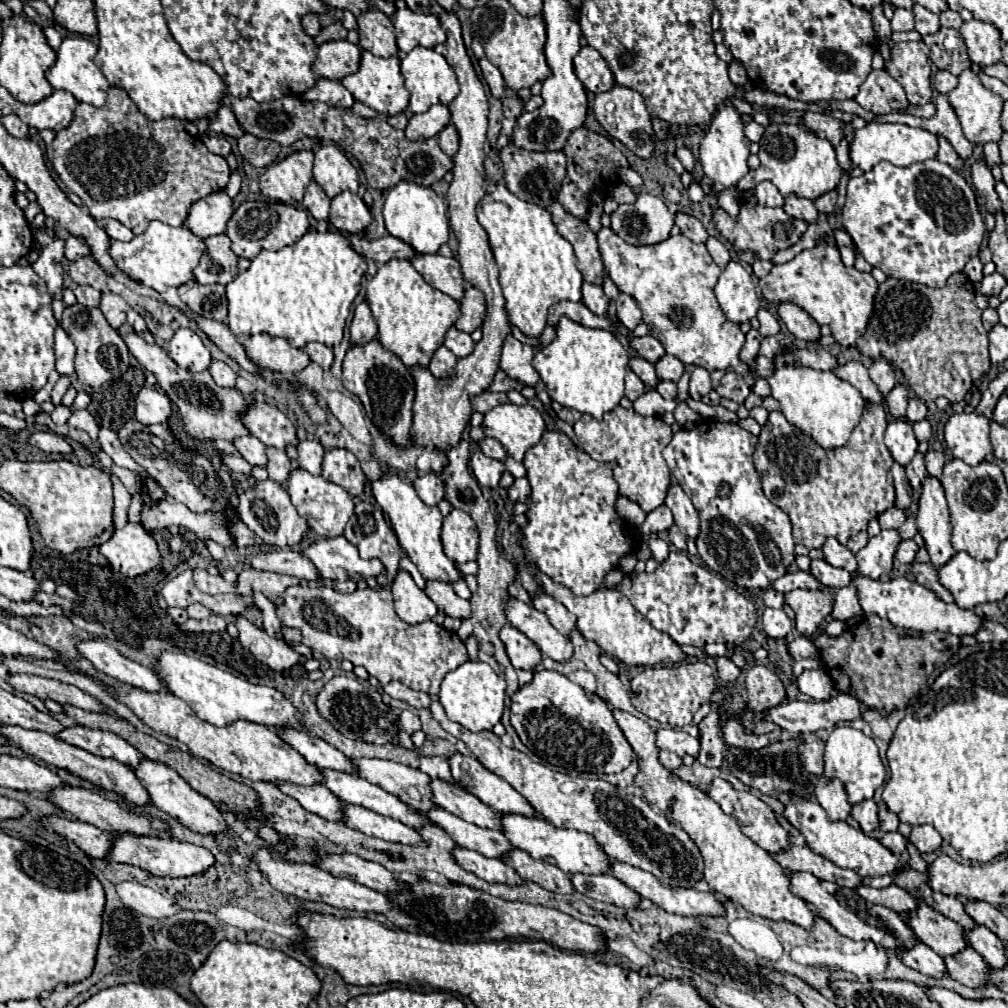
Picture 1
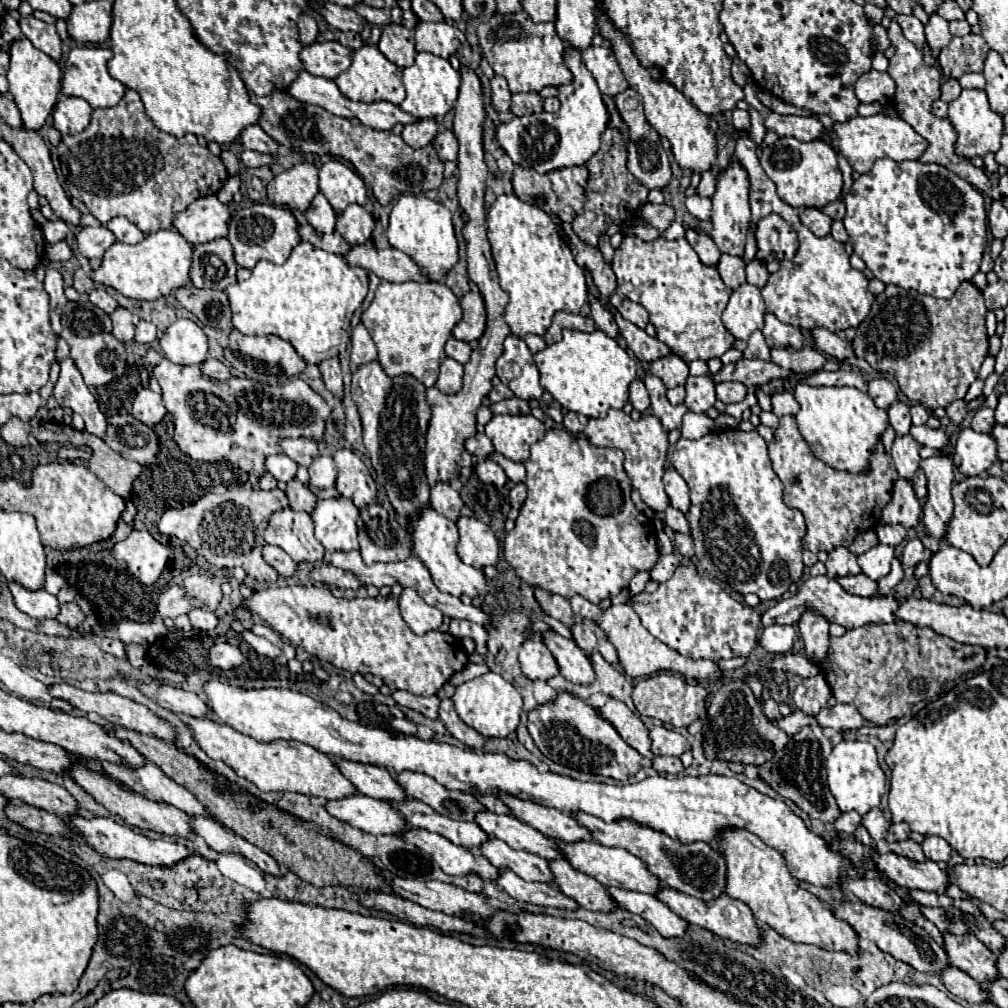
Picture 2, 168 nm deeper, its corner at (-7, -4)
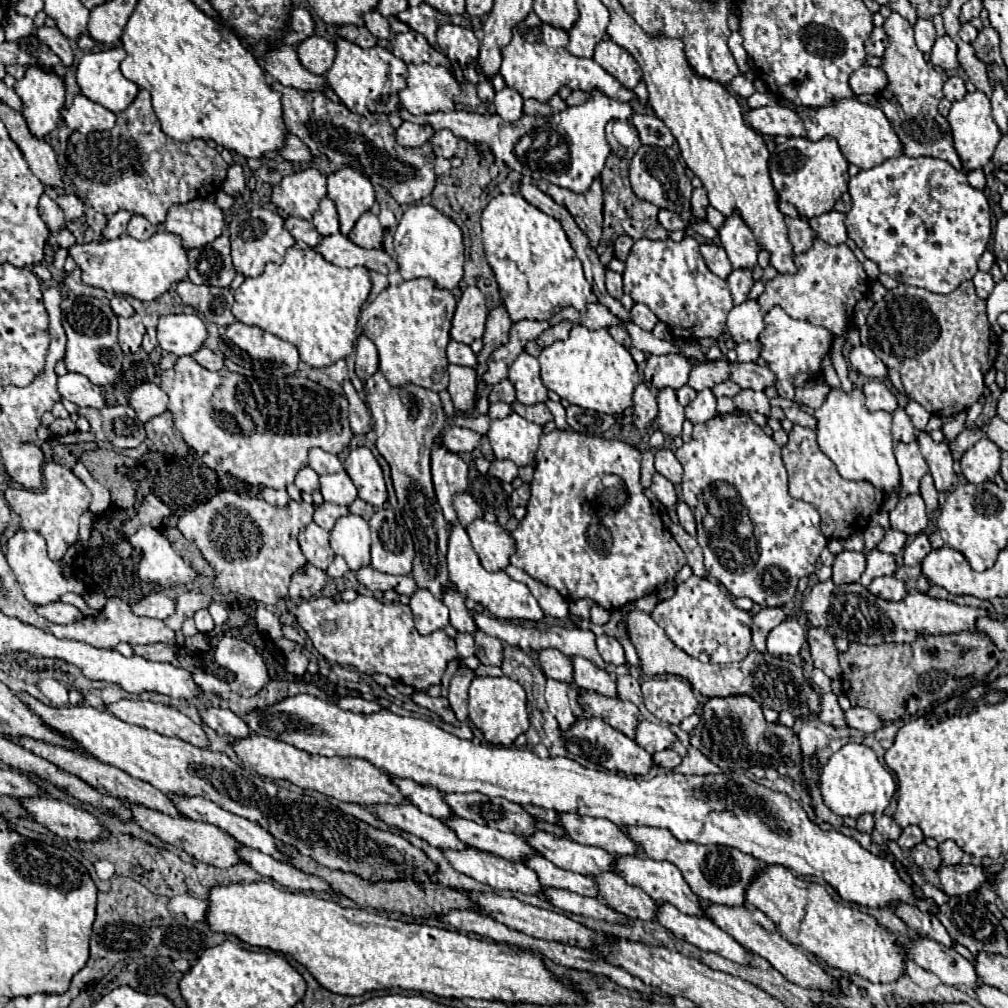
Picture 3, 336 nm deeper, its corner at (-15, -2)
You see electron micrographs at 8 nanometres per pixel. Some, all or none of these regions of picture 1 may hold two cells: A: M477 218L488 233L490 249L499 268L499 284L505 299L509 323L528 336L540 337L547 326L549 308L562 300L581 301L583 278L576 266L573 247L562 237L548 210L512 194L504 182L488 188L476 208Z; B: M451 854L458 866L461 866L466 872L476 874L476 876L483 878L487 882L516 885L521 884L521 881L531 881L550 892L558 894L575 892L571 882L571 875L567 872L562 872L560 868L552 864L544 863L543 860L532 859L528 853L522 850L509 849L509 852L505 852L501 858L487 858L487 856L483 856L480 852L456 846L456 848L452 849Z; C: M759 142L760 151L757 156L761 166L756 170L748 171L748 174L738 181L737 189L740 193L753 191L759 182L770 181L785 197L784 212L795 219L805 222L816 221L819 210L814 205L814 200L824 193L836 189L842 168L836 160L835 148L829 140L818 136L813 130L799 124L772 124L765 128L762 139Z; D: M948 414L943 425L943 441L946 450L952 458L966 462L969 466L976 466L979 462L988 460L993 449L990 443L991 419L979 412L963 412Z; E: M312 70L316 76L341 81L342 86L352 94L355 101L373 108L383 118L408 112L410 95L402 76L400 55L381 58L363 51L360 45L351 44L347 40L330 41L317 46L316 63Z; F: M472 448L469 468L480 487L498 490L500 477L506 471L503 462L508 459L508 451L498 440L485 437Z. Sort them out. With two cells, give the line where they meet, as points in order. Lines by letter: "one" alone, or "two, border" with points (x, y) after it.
A: one
B: two, border (501, 858), (512, 868), (522, 880)
C: two, border (785, 197), (790, 193), (795, 193), (813, 200)
D: one
E: two, border (362, 50), (358, 69), (353, 73), (345, 75), (340, 80)
F: two, border (476, 447), (478, 446), (488, 456), (502, 462)

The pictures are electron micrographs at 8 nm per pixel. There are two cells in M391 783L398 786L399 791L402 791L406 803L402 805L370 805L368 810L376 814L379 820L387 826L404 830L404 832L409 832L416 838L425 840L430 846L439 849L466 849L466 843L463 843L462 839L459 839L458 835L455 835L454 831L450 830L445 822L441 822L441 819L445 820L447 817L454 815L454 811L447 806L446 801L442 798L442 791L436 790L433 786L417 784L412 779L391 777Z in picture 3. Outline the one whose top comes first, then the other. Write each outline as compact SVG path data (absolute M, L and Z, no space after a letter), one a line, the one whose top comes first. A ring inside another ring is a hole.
M391 777L391 783L399 787L406 803L418 806L423 813L444 820L454 815L454 811L447 806L446 801L442 798L442 791L436 790L433 786L420 785L412 779L398 777Z
M413 804L370 805L368 810L376 814L377 818L387 826L409 832L416 838L425 840L430 846L439 849L466 849L466 843L463 843L462 839L459 839L445 822L423 813L418 806Z

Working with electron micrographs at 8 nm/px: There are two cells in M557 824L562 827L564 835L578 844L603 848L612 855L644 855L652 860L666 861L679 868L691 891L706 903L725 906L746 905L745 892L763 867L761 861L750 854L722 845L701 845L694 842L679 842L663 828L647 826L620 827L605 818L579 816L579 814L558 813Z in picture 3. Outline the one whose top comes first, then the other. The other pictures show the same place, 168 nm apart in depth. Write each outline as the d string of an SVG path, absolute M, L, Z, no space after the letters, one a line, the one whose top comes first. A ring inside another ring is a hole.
M561 812L557 814L557 824L566 837L578 844L603 848L612 855L638 855L637 846L625 835L624 827L605 818Z
M628 826L624 827L624 831L631 842L637 846L638 855L675 864L691 887L691 891L706 903L725 906L746 905L745 892L758 870L763 867L761 861L735 848L731 849L731 847L717 844L701 845L694 842L679 842L669 830L663 828Z

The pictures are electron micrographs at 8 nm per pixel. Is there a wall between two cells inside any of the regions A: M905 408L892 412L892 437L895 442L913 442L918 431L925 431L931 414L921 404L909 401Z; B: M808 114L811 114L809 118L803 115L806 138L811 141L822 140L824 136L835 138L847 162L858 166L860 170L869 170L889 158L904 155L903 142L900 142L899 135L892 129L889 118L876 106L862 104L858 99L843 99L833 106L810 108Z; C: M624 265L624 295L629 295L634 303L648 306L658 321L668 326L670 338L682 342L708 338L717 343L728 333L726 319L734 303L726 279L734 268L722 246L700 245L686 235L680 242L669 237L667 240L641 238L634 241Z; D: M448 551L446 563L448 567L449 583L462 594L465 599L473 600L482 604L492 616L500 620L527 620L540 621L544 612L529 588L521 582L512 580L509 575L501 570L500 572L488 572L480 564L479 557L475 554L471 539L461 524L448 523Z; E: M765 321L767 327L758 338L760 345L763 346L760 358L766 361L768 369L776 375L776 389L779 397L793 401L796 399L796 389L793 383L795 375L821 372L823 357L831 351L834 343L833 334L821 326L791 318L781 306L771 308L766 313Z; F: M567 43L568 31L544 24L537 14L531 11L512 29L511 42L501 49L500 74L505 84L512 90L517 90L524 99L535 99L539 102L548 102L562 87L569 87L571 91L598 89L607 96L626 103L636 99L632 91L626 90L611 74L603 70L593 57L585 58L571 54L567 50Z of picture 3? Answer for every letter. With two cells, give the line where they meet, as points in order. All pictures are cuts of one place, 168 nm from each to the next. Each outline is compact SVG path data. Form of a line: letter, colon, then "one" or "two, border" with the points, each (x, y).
A: two, border (905, 408), (904, 410), (910, 419), (911, 425), (917, 431)
B: one
C: two, border (700, 245), (699, 250), (704, 263), (714, 273), (725, 279)
D: one
E: one
F: one

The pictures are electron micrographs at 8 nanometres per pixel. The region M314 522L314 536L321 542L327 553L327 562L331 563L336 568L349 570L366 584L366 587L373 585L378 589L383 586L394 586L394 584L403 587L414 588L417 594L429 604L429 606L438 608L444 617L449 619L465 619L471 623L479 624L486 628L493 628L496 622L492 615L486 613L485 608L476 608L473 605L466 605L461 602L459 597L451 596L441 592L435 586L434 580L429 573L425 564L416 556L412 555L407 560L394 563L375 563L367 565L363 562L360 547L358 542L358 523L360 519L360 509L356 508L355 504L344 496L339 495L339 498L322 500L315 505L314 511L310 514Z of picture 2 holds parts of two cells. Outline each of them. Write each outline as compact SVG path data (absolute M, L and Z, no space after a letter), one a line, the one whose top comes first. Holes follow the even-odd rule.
M341 495L336 499L320 499L310 515L314 522L314 536L327 554L360 551L360 509L351 500Z
M360 551L333 552L327 554L326 560L328 563L331 563L332 566L336 566L336 568L342 568L342 570L354 572L355 575L357 575L358 578L366 584L366 587L373 585L378 589L381 589L383 586L391 587L394 586L394 584L398 584L403 587L414 588L417 591L417 594L419 594L419 596L421 596L429 606L438 608L444 617L449 617L449 619L465 619L469 620L471 623L479 624L480 626L484 626L489 629L493 628L496 624L493 616L486 613L485 608L476 608L473 605L469 606L463 604L459 597L441 592L441 590L435 586L428 568L426 568L425 564L423 564L423 562L414 555L407 558L407 560L402 560L400 562L375 563L367 565L363 562Z

